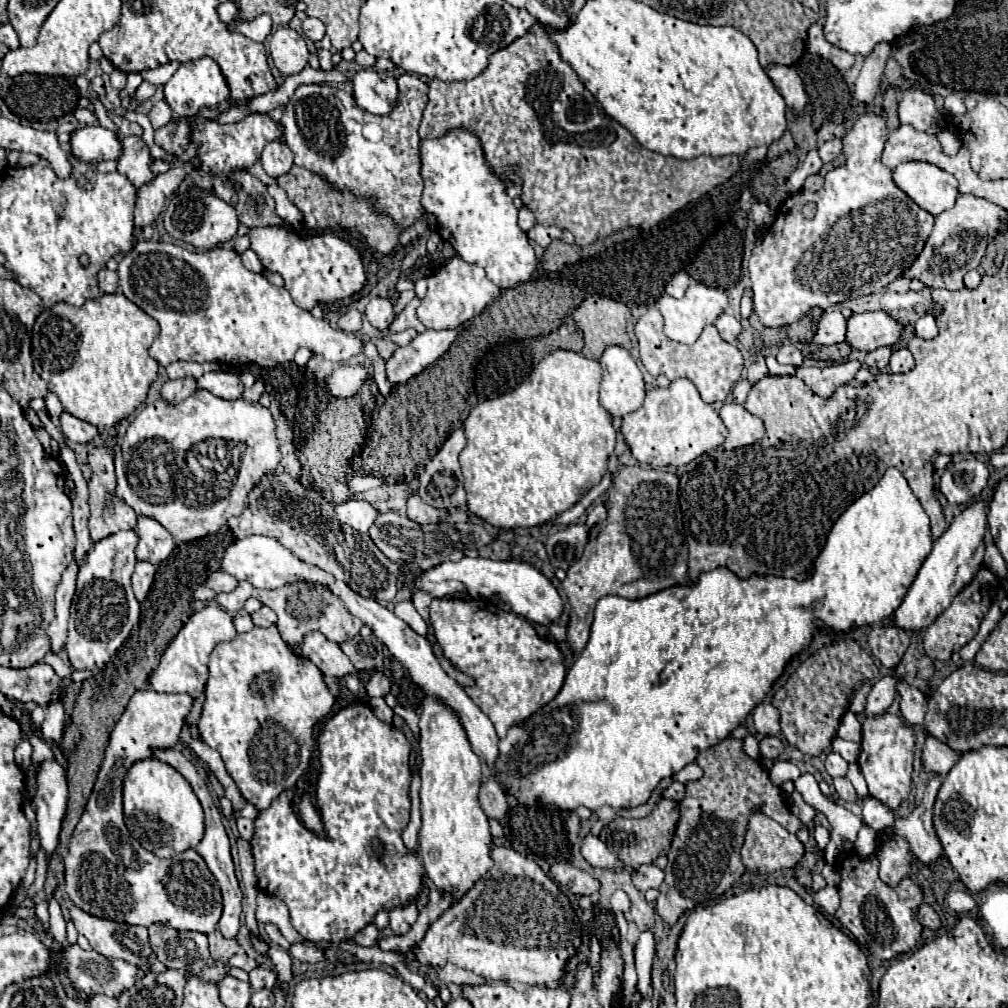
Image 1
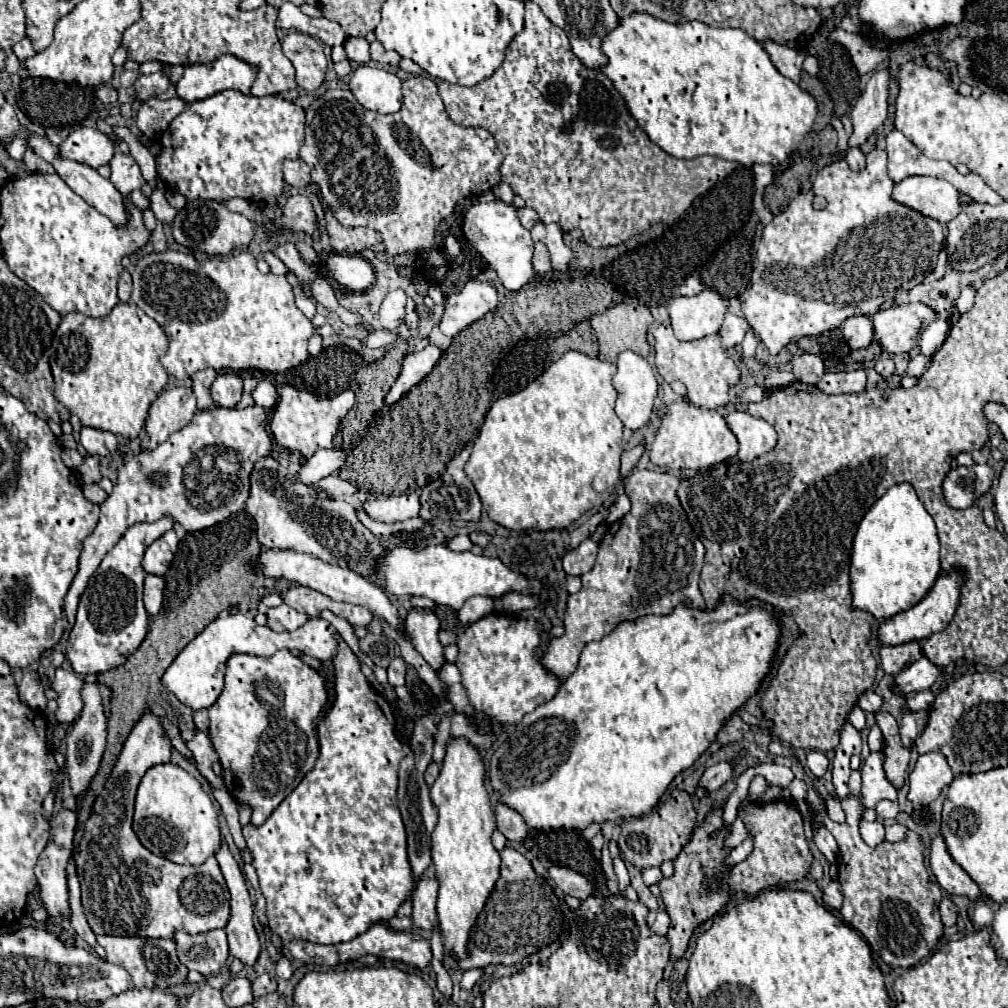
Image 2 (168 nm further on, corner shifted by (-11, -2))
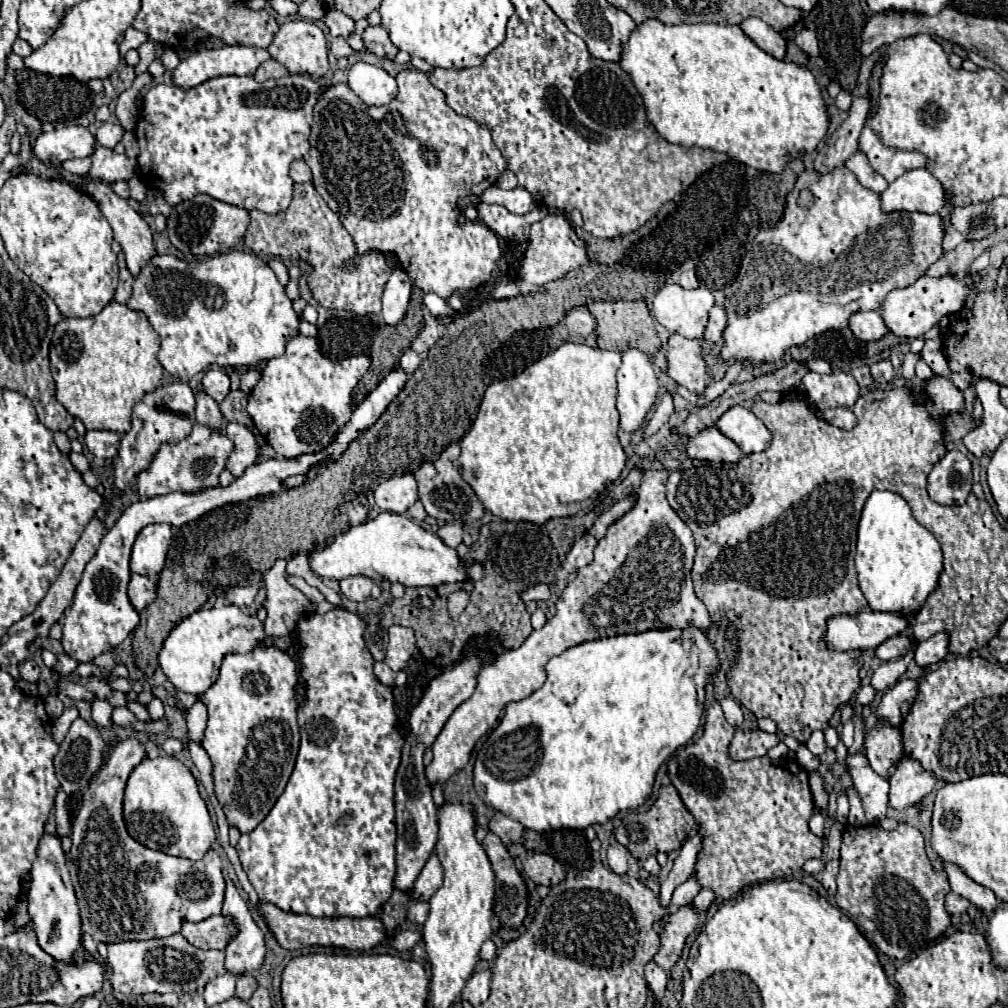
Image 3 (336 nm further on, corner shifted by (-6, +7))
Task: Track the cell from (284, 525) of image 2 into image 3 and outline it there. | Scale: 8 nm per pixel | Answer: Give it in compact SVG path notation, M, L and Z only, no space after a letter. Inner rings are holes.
M230 421L224 431L226 431L228 439L232 439L232 443L234 443L234 449L232 449L232 455L228 457L226 469L234 477L238 477L238 475L244 473L246 467L256 463L258 447L256 447L256 441L254 441L254 433L246 425L240 425L236 421Z

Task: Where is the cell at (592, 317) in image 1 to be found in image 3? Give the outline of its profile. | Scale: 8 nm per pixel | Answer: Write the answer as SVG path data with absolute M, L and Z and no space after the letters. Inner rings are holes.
M596 301L588 305L590 313L598 321L598 347L608 351L640 349L646 355L656 355L662 347L660 337L654 329L654 319L644 301Z

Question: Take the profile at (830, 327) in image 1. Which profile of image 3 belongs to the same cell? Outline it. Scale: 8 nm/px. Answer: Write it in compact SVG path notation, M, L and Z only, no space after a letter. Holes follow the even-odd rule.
M860 311L850 317L850 329L860 341L878 341L888 333L880 311Z

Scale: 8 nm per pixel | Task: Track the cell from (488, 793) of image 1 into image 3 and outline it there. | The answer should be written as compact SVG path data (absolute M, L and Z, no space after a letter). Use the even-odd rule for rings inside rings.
M496 813L492 817L492 821L490 821L490 831L494 835L498 835L502 839L502 843L508 847L512 843L520 843L524 827L518 821L514 821L514 819L510 819L510 817L502 815L502 813Z

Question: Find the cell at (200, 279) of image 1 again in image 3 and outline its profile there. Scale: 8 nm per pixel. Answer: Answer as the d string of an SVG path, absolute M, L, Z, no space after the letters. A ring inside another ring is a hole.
M230 251L196 261L182 261L174 255L156 255L134 279L134 293L128 307L132 311L142 311L148 317L162 341L158 361L180 381L188 381L208 365L258 365L264 359L278 357L284 353L286 341L298 333L298 315L292 309L292 301L268 263L252 251Z

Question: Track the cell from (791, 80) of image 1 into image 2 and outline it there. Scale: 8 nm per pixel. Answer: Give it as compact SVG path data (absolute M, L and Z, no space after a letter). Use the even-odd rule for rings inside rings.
M765 42L765 50L767 50L771 62L775 64L775 68L785 78L789 78L795 84L799 84L799 80L801 80L801 66L803 66L803 54L793 50L793 48L785 48L781 44L775 44L775 42Z

